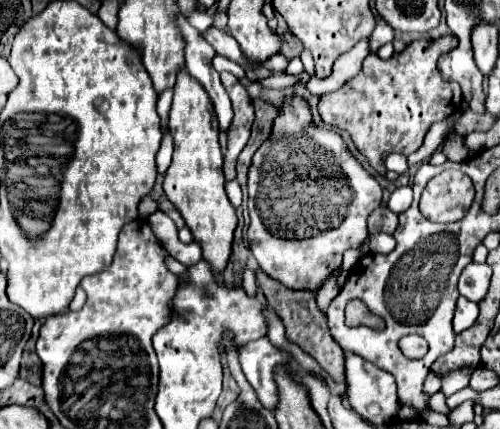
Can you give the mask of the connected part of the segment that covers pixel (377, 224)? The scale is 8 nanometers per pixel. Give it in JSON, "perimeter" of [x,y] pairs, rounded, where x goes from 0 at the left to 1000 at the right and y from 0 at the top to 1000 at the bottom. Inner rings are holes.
{"perimeter":[[[760,480],[736,508],[736,536],[748,545],[752,541],[784,545],[792,536],[792,522],[796,522],[796,499],[788,499],[776,480]]]}

